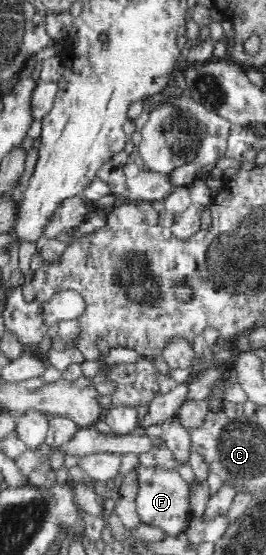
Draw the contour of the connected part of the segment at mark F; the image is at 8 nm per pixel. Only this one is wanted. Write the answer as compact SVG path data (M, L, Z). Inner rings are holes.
M139 463L134 472L138 484L138 493L134 501L139 520L160 528L166 536L185 533L192 518L191 508L189 508L189 496L191 496L189 481L183 480L176 468L167 469L160 465L143 466Z

